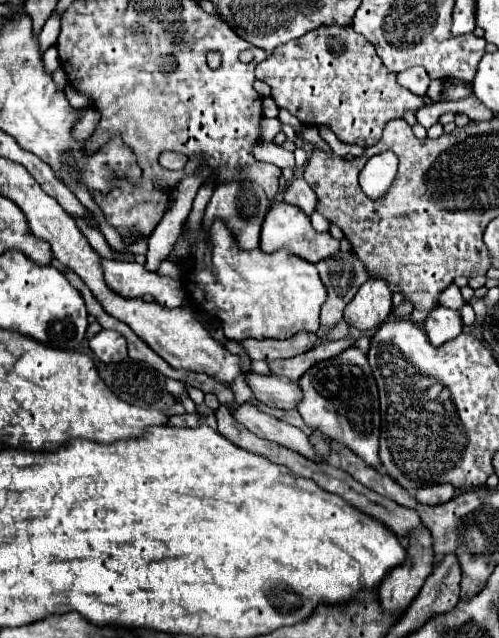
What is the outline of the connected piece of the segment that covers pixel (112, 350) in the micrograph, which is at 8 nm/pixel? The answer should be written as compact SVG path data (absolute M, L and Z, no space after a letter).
M101 330L89 340L89 348L101 362L121 362L127 356L125 338L113 330Z

